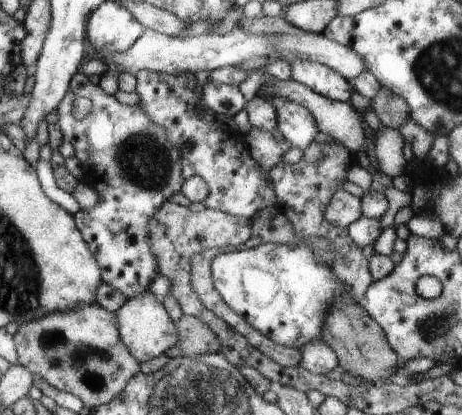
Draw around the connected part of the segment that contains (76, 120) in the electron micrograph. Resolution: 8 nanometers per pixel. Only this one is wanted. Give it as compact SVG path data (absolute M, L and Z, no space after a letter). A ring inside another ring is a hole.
M78 71L72 77L66 95L57 107L58 125L63 139L74 145L84 179L98 193L98 203L90 211L80 210L73 215L75 225L82 234L86 245L98 262L104 283L120 291L126 299L147 293L152 281L159 277L158 261L148 243L148 223L158 211L158 207L168 201L174 193L181 191L182 179L181 151L166 137L166 131L154 125L146 111L136 105L123 105L114 95L104 92L99 85L93 85L88 76Z

